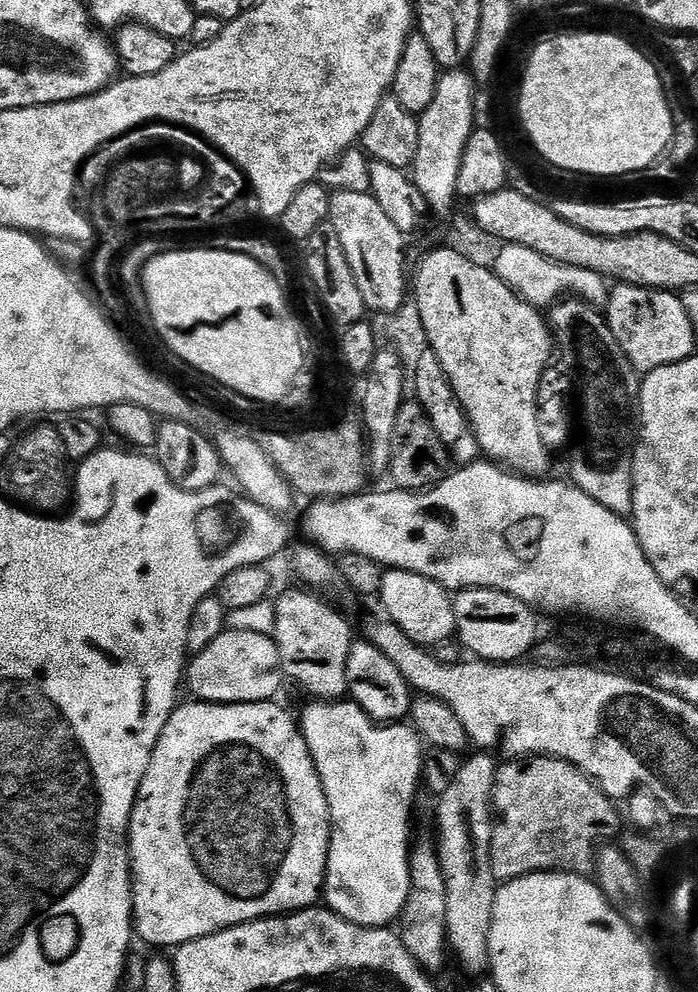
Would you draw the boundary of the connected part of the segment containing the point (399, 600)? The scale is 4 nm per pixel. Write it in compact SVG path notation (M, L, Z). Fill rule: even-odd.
M385 571L378 600L384 603L384 608L388 611L385 612L387 619L398 625L415 644L433 646L432 644L440 644L443 640L453 639L456 636L456 615L452 609L453 597L441 584L435 584L433 580L427 580L426 577L413 572Z

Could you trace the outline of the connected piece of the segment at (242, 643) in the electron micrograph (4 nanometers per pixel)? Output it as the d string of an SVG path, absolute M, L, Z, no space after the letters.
M225 629L206 650L197 653L186 668L186 686L197 701L211 704L267 703L276 698L284 679L275 641L252 631Z

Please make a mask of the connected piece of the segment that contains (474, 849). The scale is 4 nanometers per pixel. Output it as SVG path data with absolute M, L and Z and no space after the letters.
M480 750L475 753L477 756L472 756L467 761L461 763L459 770L456 772L455 778L450 782L450 786L446 786L446 790L439 793L438 800L440 805L436 808L436 824L440 827L440 840L438 839L438 851L440 853L440 869L444 875L446 882L446 922L448 923L448 942L451 951L456 951L456 956L460 959L460 964L468 972L480 972L489 967L488 963L488 935L490 934L490 926L492 925L492 911L494 910L494 898L498 881L492 875L492 830L494 824L494 808L492 805L492 787L496 784L496 769L498 760L495 760L495 755L489 754L487 751Z

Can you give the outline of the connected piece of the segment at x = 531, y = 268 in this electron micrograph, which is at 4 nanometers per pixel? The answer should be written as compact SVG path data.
M517 244L503 245L502 250L492 267L493 271L504 284L528 303L542 308L551 305L562 293L573 294L593 306L602 306L607 303L609 285L605 277L596 271L585 270L582 267L570 267L568 264L556 264L550 259L530 250L529 247Z

